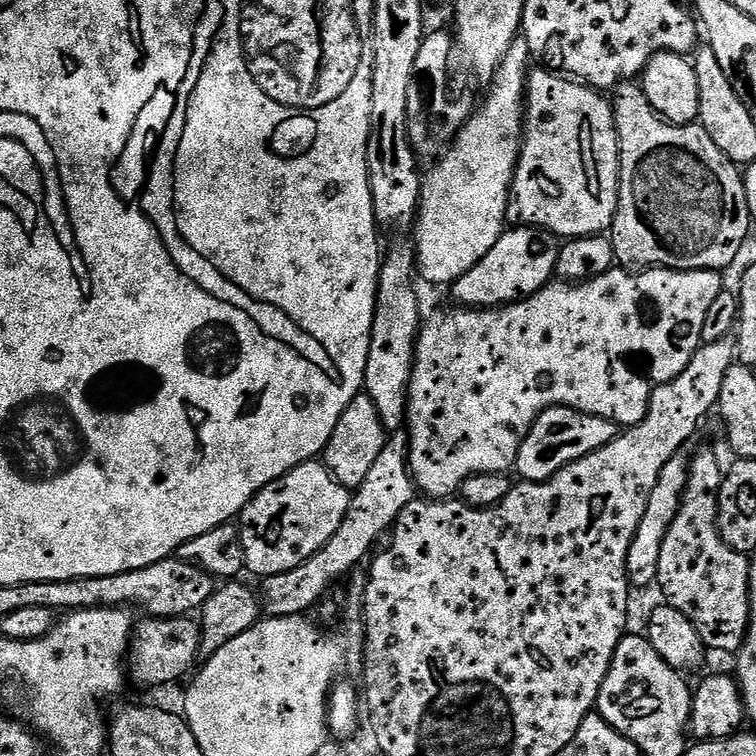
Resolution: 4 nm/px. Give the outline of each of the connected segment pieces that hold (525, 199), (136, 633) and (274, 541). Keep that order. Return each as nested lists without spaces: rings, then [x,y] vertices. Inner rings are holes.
[[[536,66],[528,73],[526,85],[526,115],[524,117],[524,134],[520,145],[520,157],[516,163],[516,173],[512,179],[512,192],[508,196],[507,223],[512,226],[527,226],[529,228],[544,228],[553,232],[558,238],[575,238],[577,236],[598,236],[607,233],[612,227],[612,220],[616,217],[618,194],[620,193],[620,147],[616,123],[612,113],[612,104],[607,100],[607,95],[601,94],[587,84],[581,84],[575,78],[557,74],[543,66]]]
[[[188,616],[144,618],[141,624],[139,621],[132,629],[132,639],[126,657],[126,672],[131,683],[133,680],[144,688],[164,688],[167,684],[182,679],[184,675],[187,677],[201,659],[201,639],[201,625]]]
[[[309,462],[291,468],[285,476],[281,476],[256,493],[256,497],[244,507],[238,517],[247,571],[249,573],[252,571],[257,578],[263,578],[282,574],[286,570],[294,570],[294,566],[306,562],[306,558],[313,556],[318,549],[324,548],[326,542],[330,542],[330,538],[338,530],[338,526],[342,526],[351,501],[352,492],[342,487],[323,463]]]

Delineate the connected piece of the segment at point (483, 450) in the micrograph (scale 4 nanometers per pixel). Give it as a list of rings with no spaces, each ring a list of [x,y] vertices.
[[[650,268],[641,271],[640,276],[631,276],[628,270],[613,270],[602,274],[593,280],[585,280],[583,284],[573,284],[571,282],[549,282],[547,286],[540,292],[535,292],[533,296],[527,296],[525,300],[517,300],[514,304],[501,304],[498,308],[466,308],[463,306],[452,306],[449,312],[440,312],[433,320],[425,319],[423,321],[420,336],[416,340],[416,357],[414,358],[414,366],[412,367],[412,377],[410,378],[410,386],[408,387],[408,414],[406,417],[406,431],[408,433],[408,463],[412,478],[416,482],[416,487],[425,497],[433,500],[442,500],[452,498],[457,495],[459,486],[462,482],[466,482],[466,478],[470,478],[474,474],[482,474],[483,472],[502,472],[507,473],[509,469],[515,465],[518,458],[518,450],[522,446],[522,442],[528,437],[528,432],[532,428],[532,423],[537,416],[541,416],[547,408],[573,408],[579,412],[586,414],[594,414],[601,416],[607,420],[613,420],[617,426],[631,426],[642,422],[648,413],[648,407],[652,401],[652,393],[664,384],[670,384],[677,376],[682,374],[682,370],[686,370],[686,366],[691,362],[692,355],[702,347],[702,326],[706,326],[706,313],[710,310],[710,305],[714,303],[714,298],[718,298],[720,292],[725,291],[726,284],[719,271],[711,272],[710,270],[686,270],[678,272],[675,268]]]

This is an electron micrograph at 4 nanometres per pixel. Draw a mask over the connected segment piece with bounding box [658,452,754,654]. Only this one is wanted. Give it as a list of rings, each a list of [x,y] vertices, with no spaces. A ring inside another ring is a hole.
[[[700,452],[690,460],[688,469],[688,490],[684,493],[684,501],[680,507],[678,518],[670,526],[666,534],[666,542],[662,542],[662,554],[658,562],[658,588],[664,591],[663,599],[674,610],[686,614],[690,622],[698,630],[705,649],[716,652],[739,653],[748,636],[748,623],[754,614],[752,608],[752,568],[748,565],[749,557],[736,552],[720,537],[717,520],[720,514],[720,488],[724,485],[725,469],[720,469],[720,460],[712,452]]]

